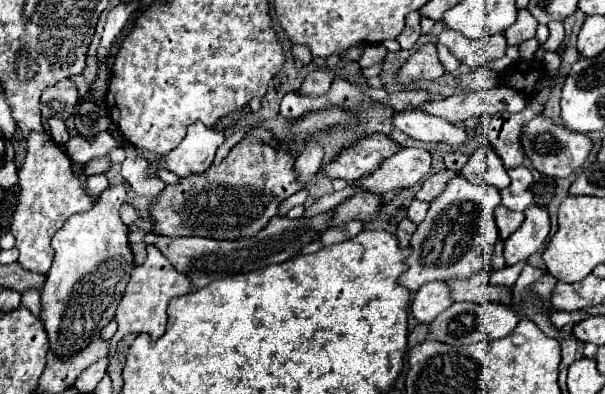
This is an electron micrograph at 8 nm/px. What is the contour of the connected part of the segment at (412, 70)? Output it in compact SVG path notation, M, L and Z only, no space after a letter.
M433 43L421 45L395 73L395 79L399 85L409 85L415 81L429 81L441 77L443 65L437 59L437 49Z

